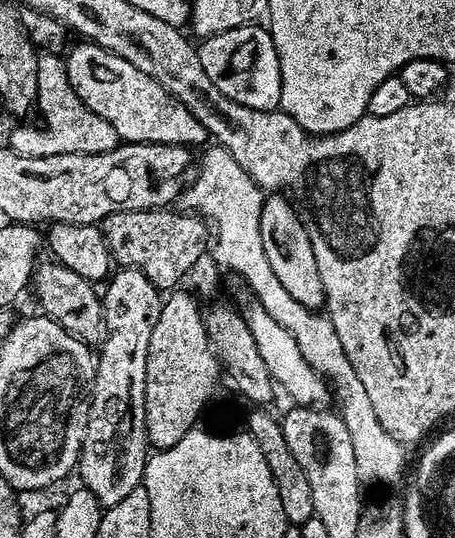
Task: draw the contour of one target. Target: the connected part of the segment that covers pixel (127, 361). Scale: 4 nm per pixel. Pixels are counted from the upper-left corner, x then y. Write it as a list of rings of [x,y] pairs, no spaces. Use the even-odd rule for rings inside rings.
[[[123,267],[115,271],[111,278],[107,281],[106,290],[102,292],[102,311],[104,312],[106,337],[102,340],[98,355],[96,358],[95,375],[93,382],[93,396],[90,397],[89,406],[89,422],[88,428],[85,429],[85,438],[82,441],[81,456],[78,458],[78,465],[76,467],[77,473],[83,480],[81,482],[85,489],[88,489],[96,496],[99,503],[104,508],[112,507],[116,503],[124,500],[132,492],[133,488],[141,485],[145,479],[146,460],[150,455],[150,445],[147,440],[146,430],[146,382],[147,382],[147,358],[148,358],[148,345],[152,338],[152,328],[156,326],[156,321],[159,320],[160,312],[162,311],[163,299],[159,290],[145,277],[143,271],[139,268]]]

